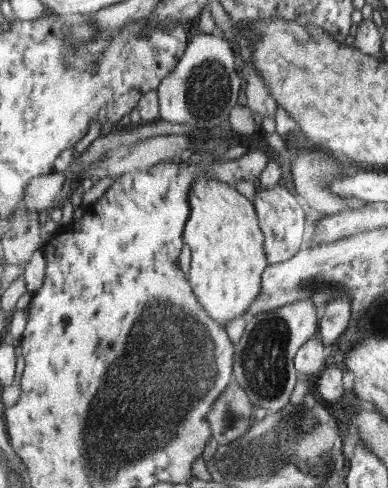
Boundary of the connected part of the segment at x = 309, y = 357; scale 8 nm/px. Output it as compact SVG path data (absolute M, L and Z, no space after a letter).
M315 333L297 350L294 357L295 369L299 375L321 373L327 365L329 354L329 348L321 343L321 337Z

